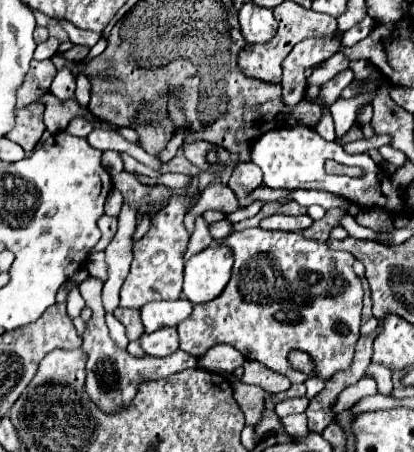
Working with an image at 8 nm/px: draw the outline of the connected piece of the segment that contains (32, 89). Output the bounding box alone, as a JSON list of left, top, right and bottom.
[16,60,57,109]

